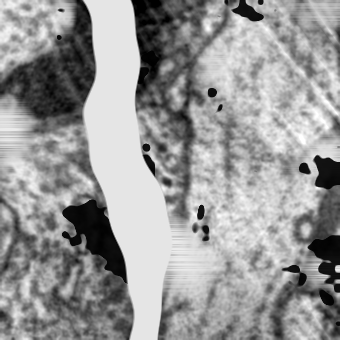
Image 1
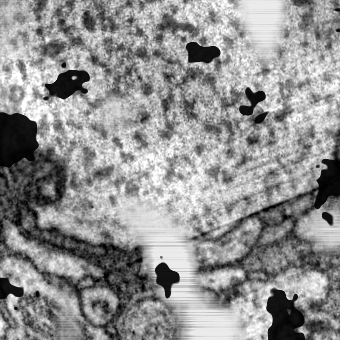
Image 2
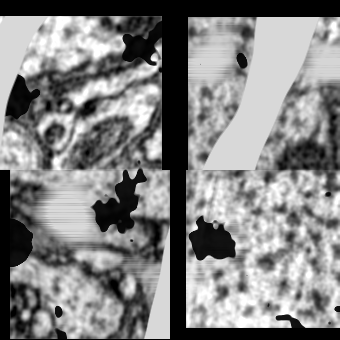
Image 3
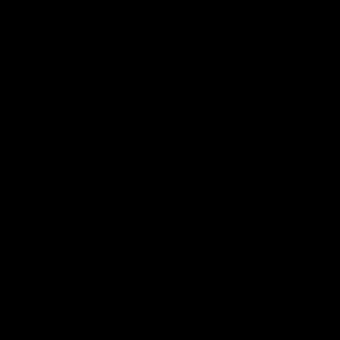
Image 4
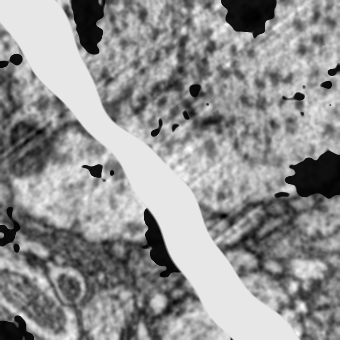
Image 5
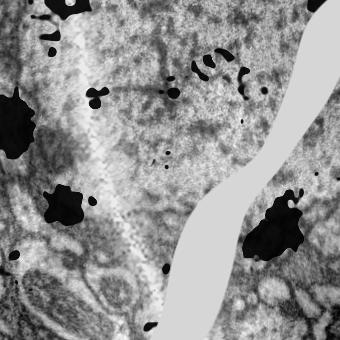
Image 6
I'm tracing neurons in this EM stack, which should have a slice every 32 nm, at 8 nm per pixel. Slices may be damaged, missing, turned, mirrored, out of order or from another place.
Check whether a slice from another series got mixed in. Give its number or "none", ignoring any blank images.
1

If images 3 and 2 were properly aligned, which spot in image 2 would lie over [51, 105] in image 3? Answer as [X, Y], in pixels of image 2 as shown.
[103, 278]

